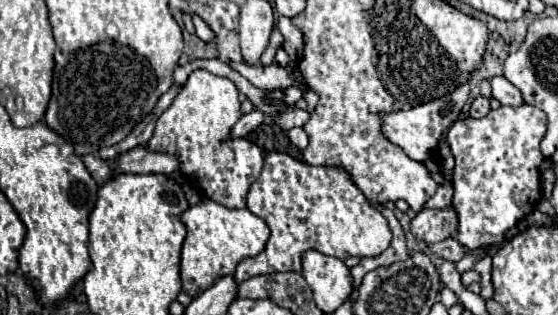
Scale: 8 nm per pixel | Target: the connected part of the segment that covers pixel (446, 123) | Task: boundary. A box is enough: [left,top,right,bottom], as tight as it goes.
[382,84,468,162]

